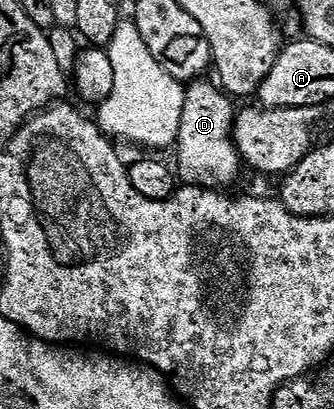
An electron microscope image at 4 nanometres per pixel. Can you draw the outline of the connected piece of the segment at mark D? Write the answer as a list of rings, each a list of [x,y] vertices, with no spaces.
[[[207,79],[192,80],[183,90],[185,106],[181,106],[181,126],[177,141],[177,176],[187,186],[227,190],[230,184],[238,182],[239,171],[245,168],[233,135],[237,104],[214,79]]]

